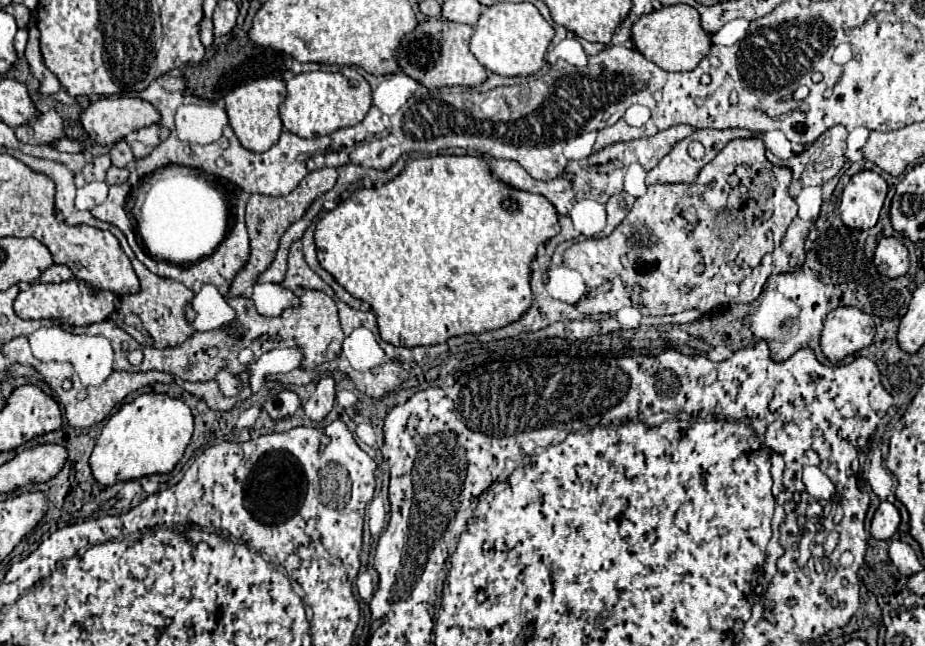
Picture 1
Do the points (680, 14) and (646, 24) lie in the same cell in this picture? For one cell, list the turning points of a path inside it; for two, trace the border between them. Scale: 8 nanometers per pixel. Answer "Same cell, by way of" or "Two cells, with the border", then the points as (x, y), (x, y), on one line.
Same cell, by way of (663, 16)

